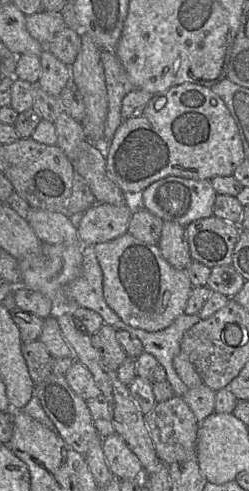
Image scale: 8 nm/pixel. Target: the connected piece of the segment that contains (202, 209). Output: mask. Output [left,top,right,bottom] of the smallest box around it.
[138,176,217,226]

